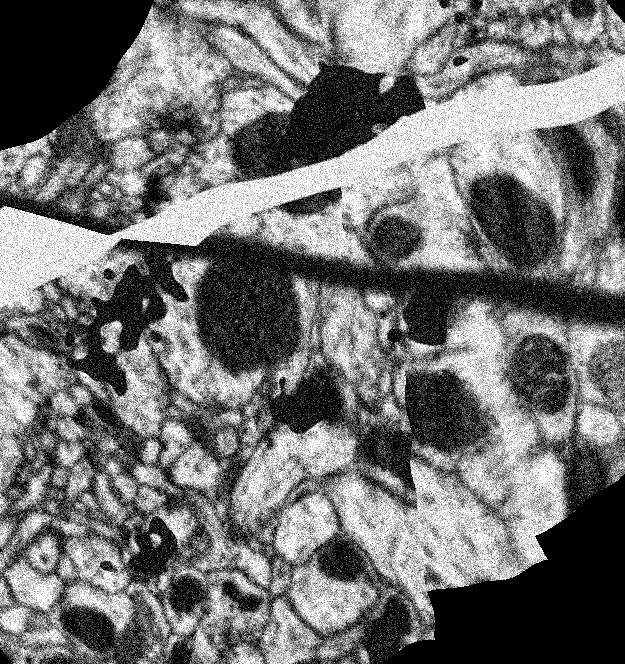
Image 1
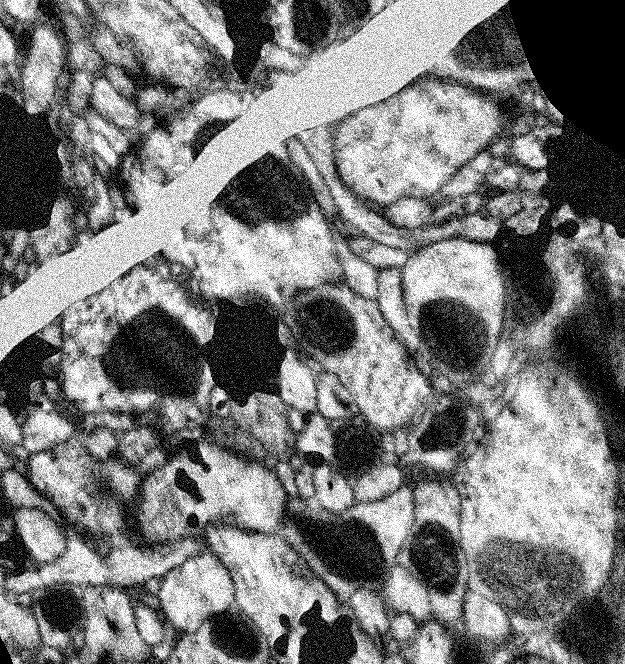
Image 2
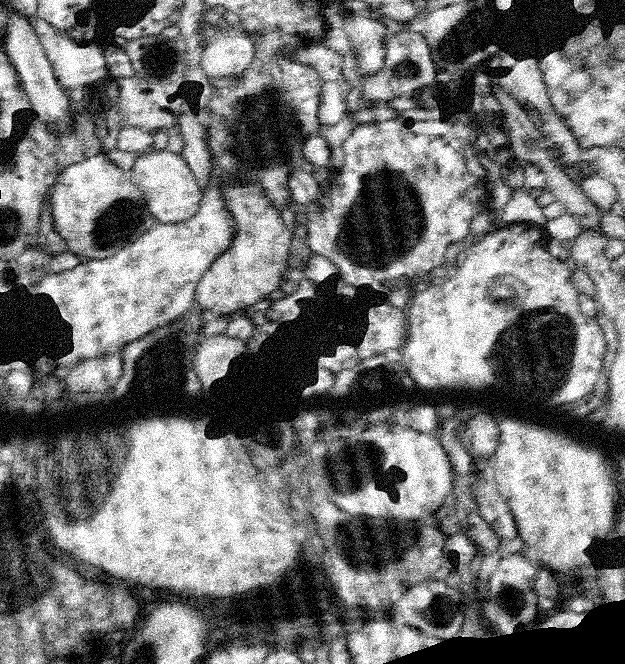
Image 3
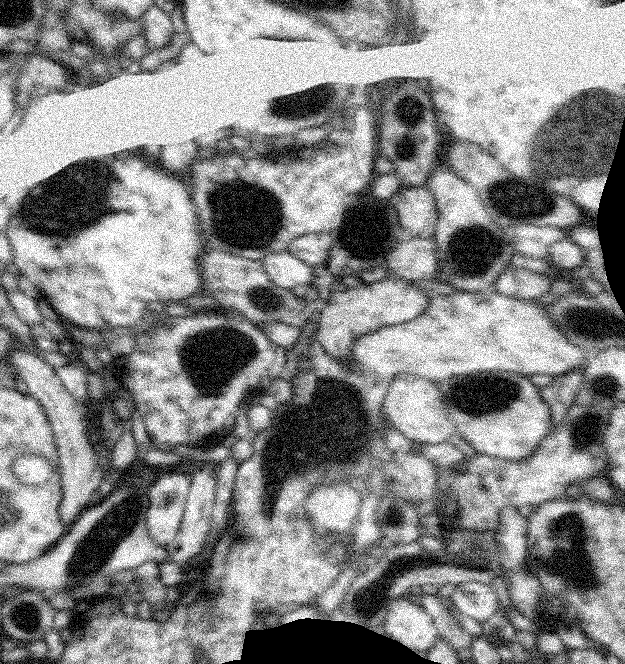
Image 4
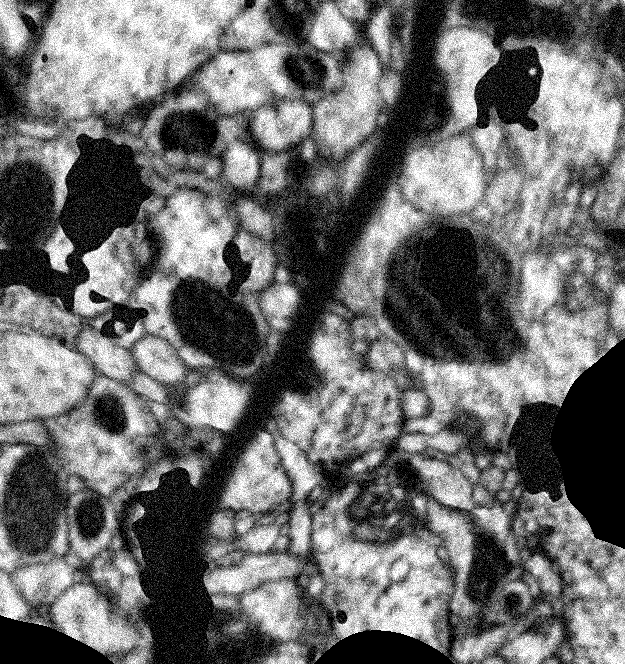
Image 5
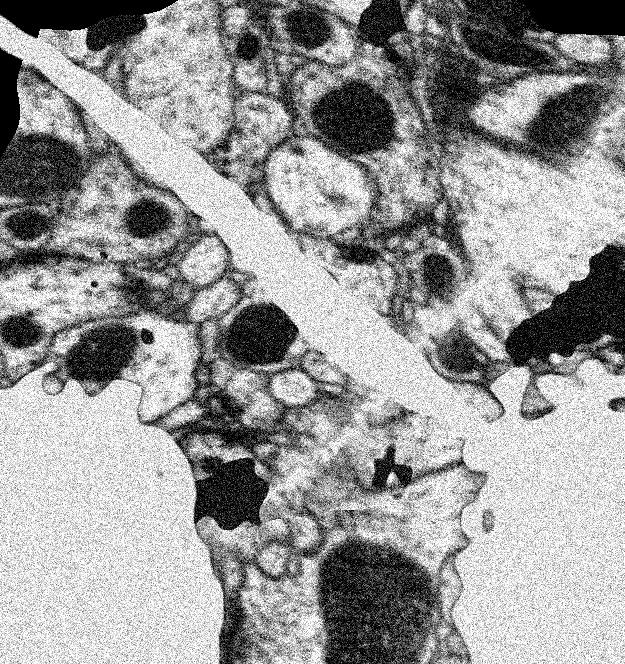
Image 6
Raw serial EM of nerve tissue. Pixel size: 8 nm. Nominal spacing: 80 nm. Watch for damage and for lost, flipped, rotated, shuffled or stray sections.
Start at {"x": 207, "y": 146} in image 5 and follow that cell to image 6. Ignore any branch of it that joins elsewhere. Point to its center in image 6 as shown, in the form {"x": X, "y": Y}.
{"x": 438, "y": 271}

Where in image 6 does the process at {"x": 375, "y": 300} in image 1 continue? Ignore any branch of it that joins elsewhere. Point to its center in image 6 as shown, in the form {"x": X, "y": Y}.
{"x": 294, "y": 387}

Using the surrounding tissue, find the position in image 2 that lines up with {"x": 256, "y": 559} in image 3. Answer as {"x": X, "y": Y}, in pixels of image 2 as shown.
{"x": 560, "y": 413}

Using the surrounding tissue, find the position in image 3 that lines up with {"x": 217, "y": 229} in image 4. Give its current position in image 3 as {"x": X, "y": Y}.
{"x": 402, "y": 374}

